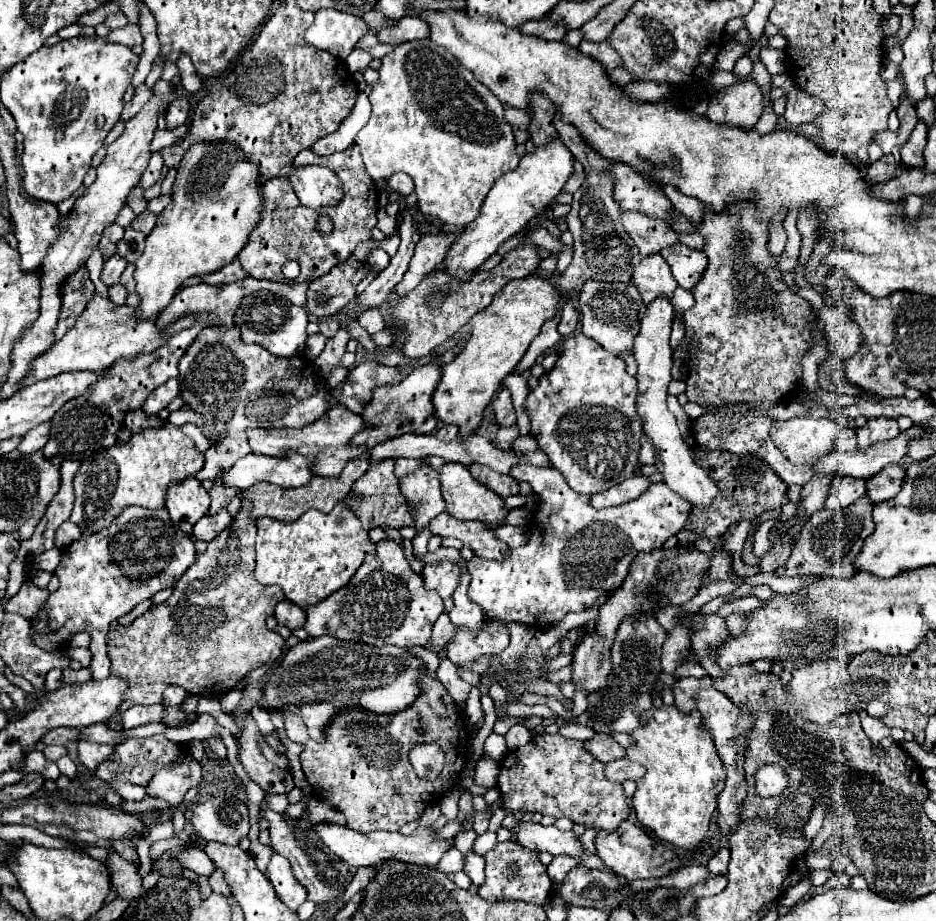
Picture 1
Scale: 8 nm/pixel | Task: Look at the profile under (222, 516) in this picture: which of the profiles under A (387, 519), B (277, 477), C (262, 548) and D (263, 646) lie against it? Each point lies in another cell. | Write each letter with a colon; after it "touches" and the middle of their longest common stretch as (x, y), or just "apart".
A: apart
B: apart
C: apart
D: touches (220, 531)

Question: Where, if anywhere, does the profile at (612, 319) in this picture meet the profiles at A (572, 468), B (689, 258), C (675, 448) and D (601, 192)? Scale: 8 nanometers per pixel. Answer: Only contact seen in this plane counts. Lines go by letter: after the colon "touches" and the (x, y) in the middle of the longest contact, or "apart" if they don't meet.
A: touches (597, 342)
B: apart
C: touches (638, 328)
D: touches (603, 280)

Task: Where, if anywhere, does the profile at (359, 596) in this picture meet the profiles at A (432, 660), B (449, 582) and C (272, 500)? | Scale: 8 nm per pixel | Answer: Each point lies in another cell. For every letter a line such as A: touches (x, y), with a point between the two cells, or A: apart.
A: touches (414, 645)
B: touches (434, 590)
C: apart

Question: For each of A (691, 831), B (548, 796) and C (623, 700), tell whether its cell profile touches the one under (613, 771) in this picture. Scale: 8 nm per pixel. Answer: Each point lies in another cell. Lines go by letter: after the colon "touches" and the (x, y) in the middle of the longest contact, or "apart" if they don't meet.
A: touches (640, 763)
B: touches (607, 777)
C: apart

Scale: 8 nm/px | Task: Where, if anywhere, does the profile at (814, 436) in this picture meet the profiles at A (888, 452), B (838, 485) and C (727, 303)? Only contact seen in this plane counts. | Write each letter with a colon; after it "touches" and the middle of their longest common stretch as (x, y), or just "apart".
A: touches (820, 456)
B: apart
C: touches (781, 451)

